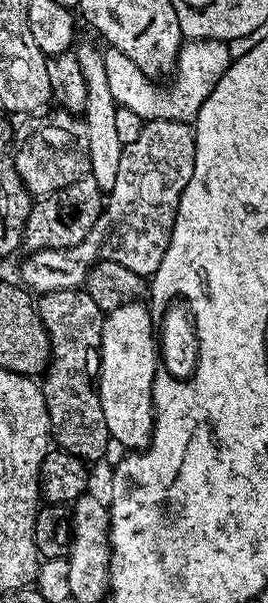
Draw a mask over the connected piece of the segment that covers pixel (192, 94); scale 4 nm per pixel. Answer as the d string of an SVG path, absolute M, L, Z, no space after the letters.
M201 40L186 42L179 51L176 71L173 75L173 86L159 87L141 71L131 59L121 51L108 48L104 52L105 75L108 76L109 91L112 92L115 104L120 108L134 111L144 122L169 120L194 124L205 99L231 65L227 42L219 40Z

